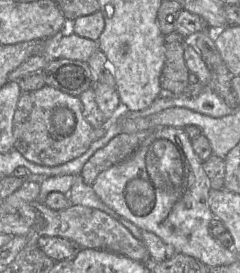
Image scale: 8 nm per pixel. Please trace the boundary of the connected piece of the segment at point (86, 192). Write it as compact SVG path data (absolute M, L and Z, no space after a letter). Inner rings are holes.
M80 175L48 176L40 183L40 192L36 200L44 203L50 192L68 195L68 200L72 205L82 205L105 212L126 227L136 239L143 240L141 229L104 204L96 195L92 186L86 184Z

